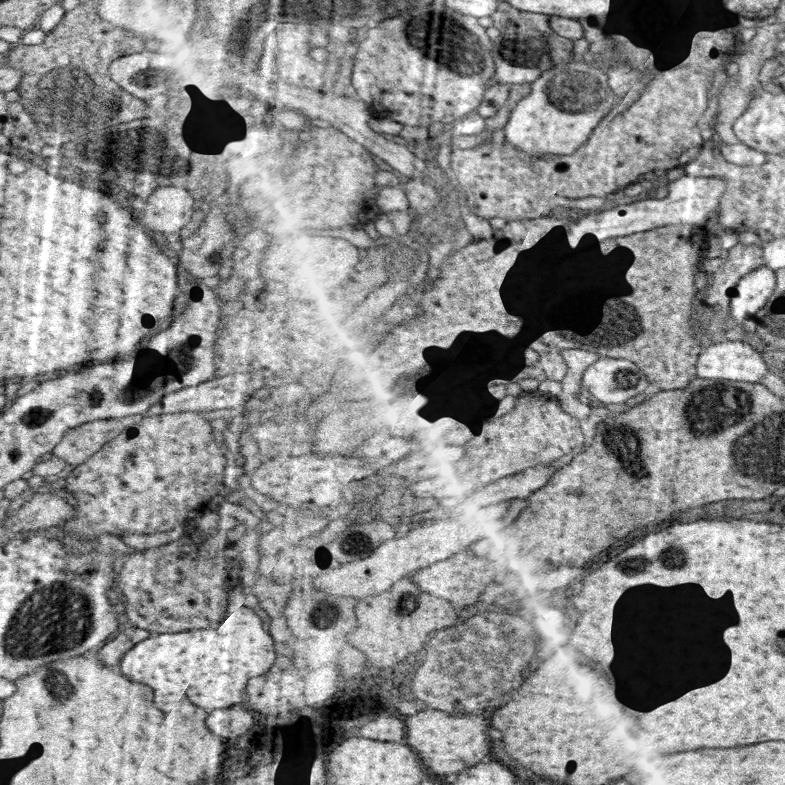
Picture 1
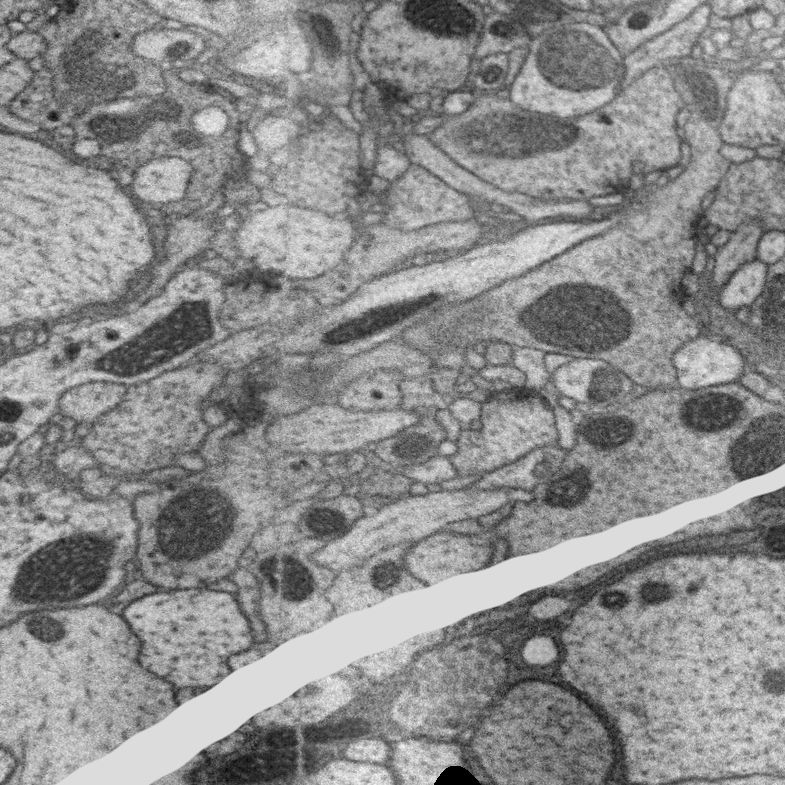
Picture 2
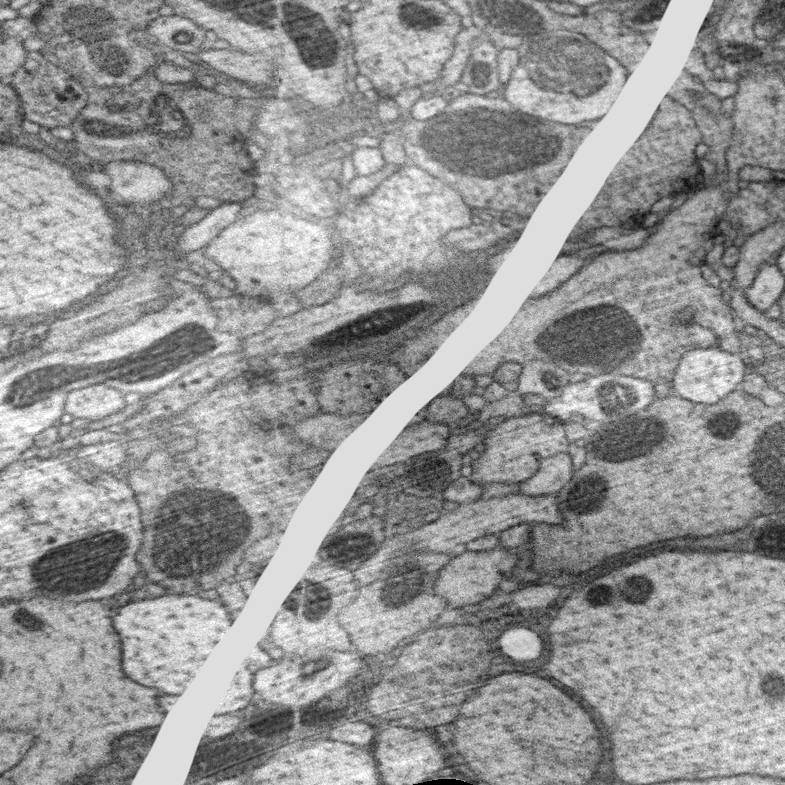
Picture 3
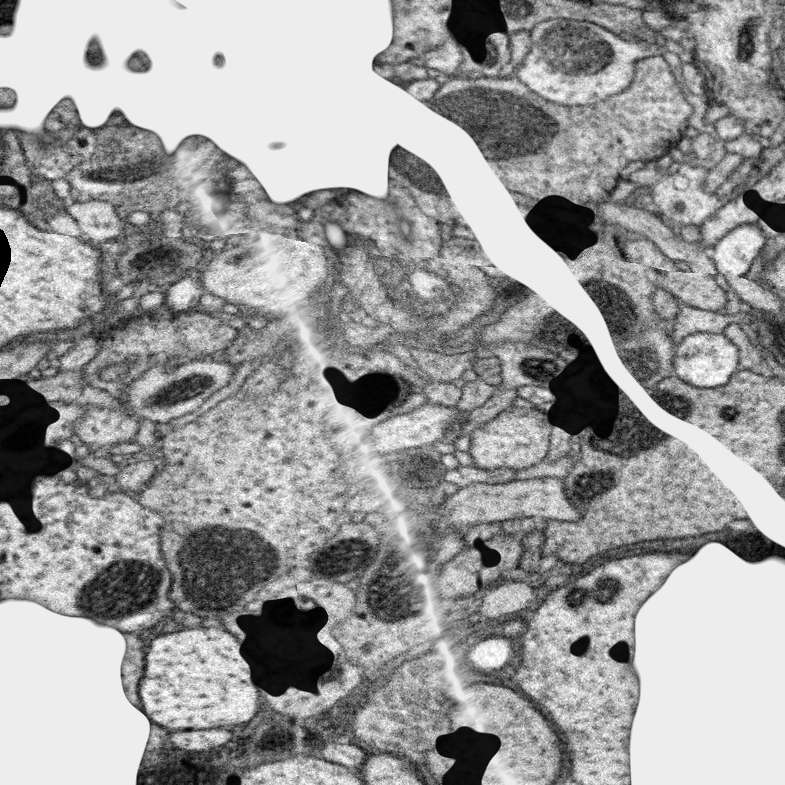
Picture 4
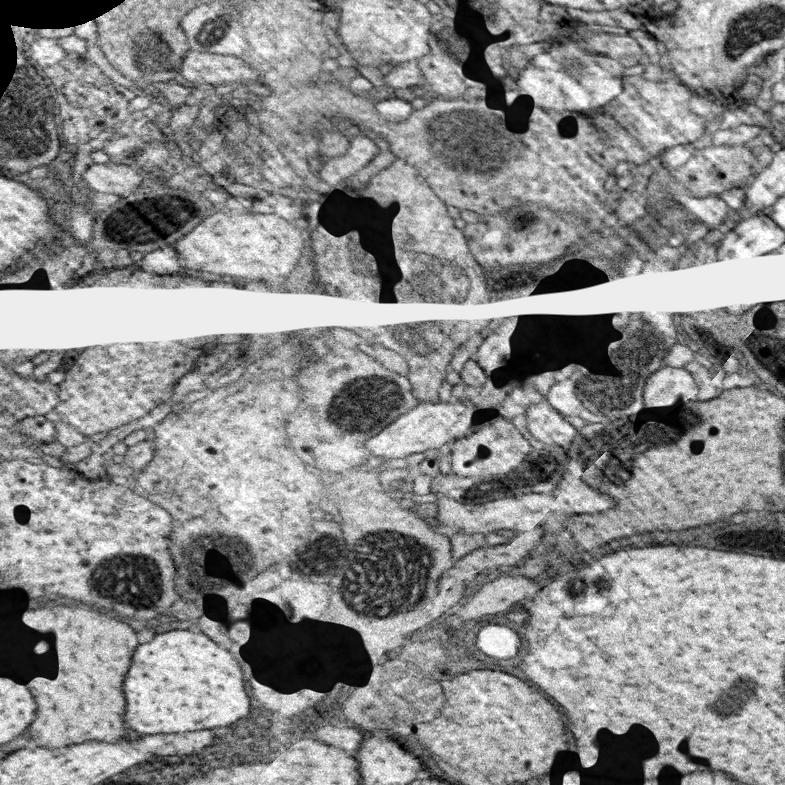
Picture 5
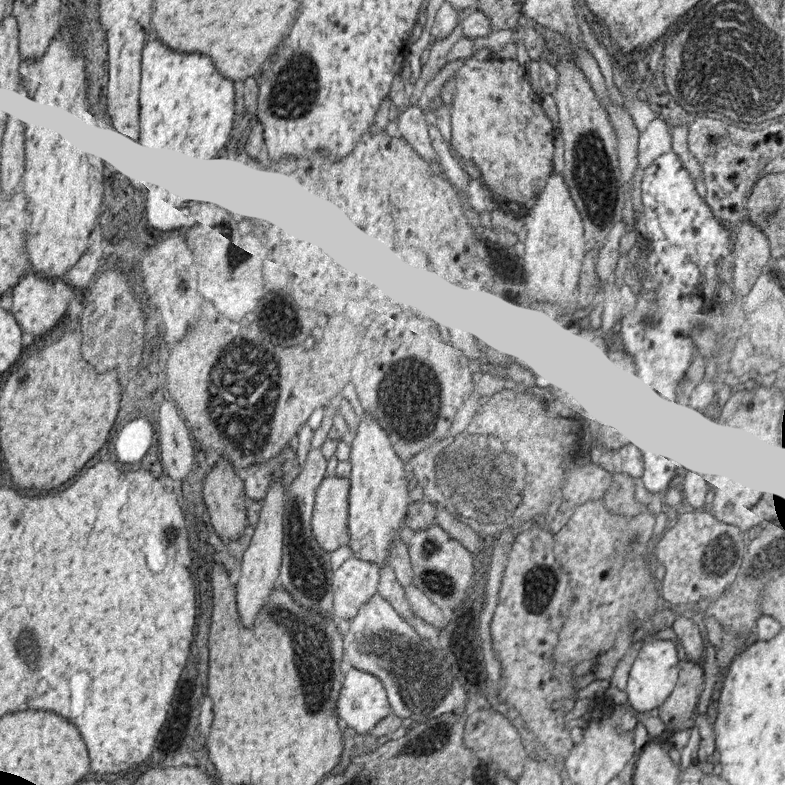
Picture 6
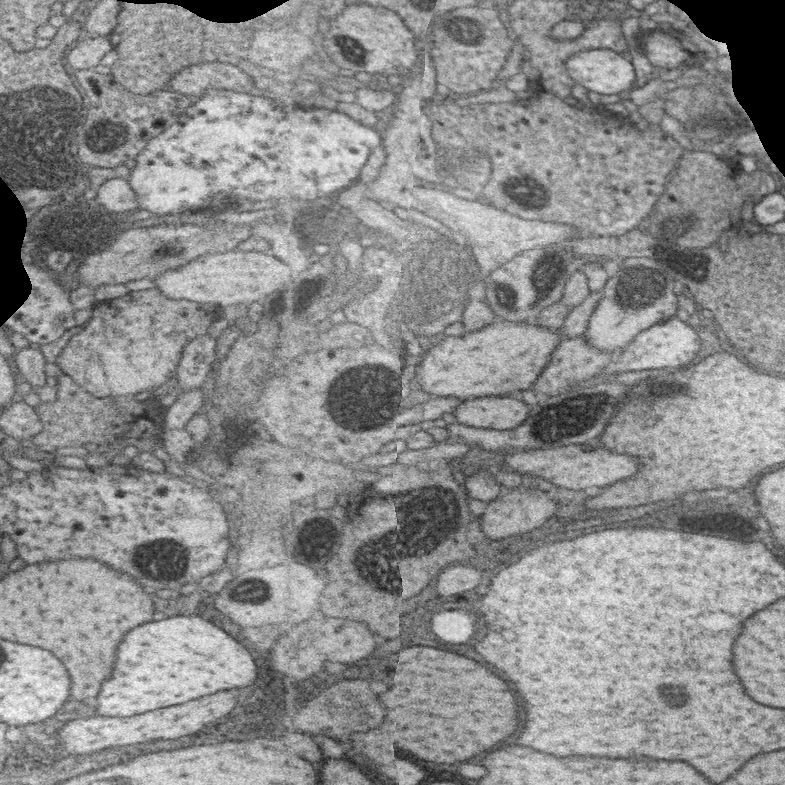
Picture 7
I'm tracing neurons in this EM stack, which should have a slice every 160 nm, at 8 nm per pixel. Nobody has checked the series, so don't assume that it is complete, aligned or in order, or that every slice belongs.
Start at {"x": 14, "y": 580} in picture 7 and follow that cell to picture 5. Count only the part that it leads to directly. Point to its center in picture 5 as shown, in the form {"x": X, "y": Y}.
{"x": 74, "y": 663}

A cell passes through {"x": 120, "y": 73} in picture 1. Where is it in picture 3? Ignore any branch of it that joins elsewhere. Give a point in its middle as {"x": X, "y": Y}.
{"x": 176, "y": 32}

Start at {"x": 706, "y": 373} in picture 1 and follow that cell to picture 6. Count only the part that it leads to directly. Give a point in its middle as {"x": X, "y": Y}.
{"x": 362, "y": 704}

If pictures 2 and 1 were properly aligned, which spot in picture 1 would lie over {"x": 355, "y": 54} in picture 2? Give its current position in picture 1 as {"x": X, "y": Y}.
{"x": 346, "y": 70}

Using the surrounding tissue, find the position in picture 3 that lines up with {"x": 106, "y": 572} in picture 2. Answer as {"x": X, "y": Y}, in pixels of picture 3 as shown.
{"x": 98, "y": 578}

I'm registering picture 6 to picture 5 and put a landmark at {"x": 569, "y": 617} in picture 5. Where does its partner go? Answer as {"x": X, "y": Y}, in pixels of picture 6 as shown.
{"x": 140, "y": 534}

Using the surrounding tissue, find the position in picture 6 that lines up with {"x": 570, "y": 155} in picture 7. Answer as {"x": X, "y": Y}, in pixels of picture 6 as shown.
{"x": 574, "y": 633}

